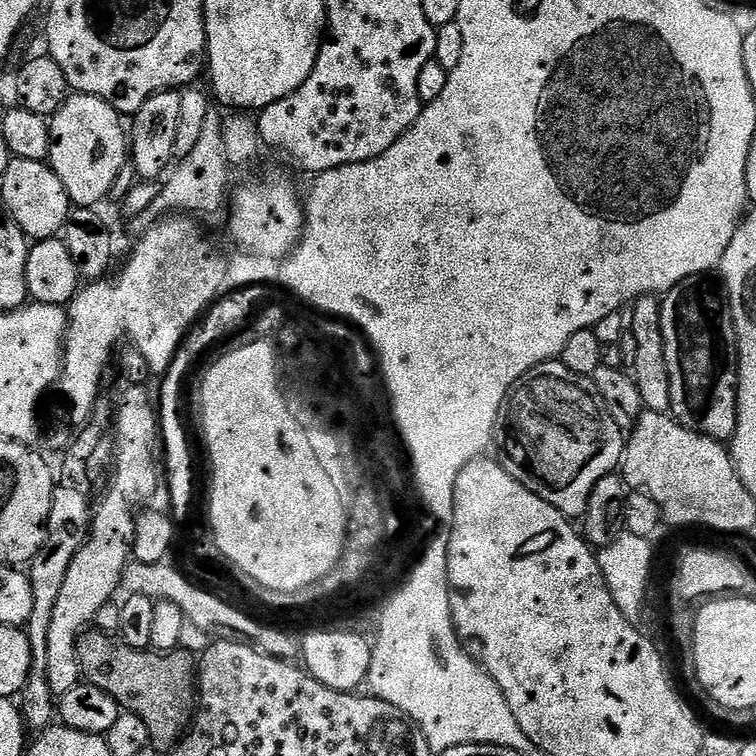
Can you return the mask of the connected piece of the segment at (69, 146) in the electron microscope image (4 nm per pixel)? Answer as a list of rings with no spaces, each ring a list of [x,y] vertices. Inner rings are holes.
[[[83,94],[69,95],[68,101],[63,104],[51,117],[52,145],[47,163],[58,174],[62,186],[66,190],[69,201],[84,210],[92,210],[95,204],[100,204],[109,199],[111,187],[124,163],[130,160],[130,140],[126,135],[126,124],[122,121],[121,113],[110,107],[106,101],[97,96]]]

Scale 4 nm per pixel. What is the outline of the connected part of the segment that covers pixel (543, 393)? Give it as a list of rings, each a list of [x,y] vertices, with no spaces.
[[[559,359],[547,364],[534,366],[518,383],[508,391],[508,397],[500,408],[496,419],[495,447],[500,447],[498,462],[515,480],[522,482],[526,490],[537,492],[554,510],[569,518],[583,517],[590,502],[590,490],[602,482],[602,478],[613,475],[621,467],[624,458],[625,433],[610,418],[598,386],[594,386],[591,376],[574,374],[566,370]]]

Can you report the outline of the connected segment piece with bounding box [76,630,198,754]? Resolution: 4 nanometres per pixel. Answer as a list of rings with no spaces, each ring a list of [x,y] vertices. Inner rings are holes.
[[[85,630],[80,633],[76,644],[76,657],[80,663],[81,677],[87,683],[106,690],[120,703],[121,709],[138,714],[150,729],[150,745],[157,753],[168,754],[184,739],[194,719],[198,707],[198,660],[193,653],[177,650],[175,652],[153,652],[142,648],[131,648],[119,635],[99,630]]]

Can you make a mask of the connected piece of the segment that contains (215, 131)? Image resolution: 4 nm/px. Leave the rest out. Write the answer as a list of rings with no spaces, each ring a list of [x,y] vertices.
[[[214,108],[205,112],[200,124],[200,132],[194,146],[175,163],[165,182],[161,185],[161,192],[150,207],[140,214],[129,217],[128,232],[132,238],[139,238],[149,232],[157,222],[167,214],[186,212],[212,214],[221,210],[224,202],[227,203],[230,188],[231,165],[226,159],[223,148],[222,125],[223,115],[218,114]]]

